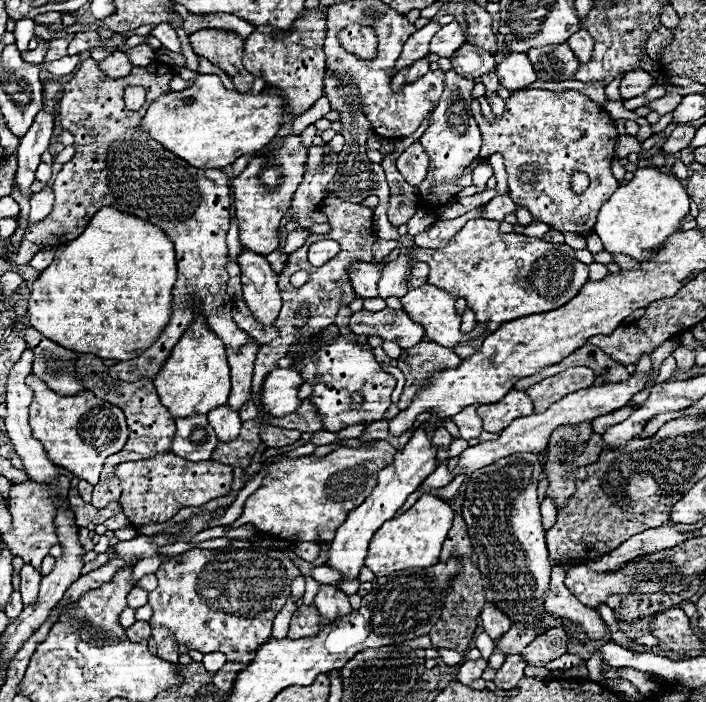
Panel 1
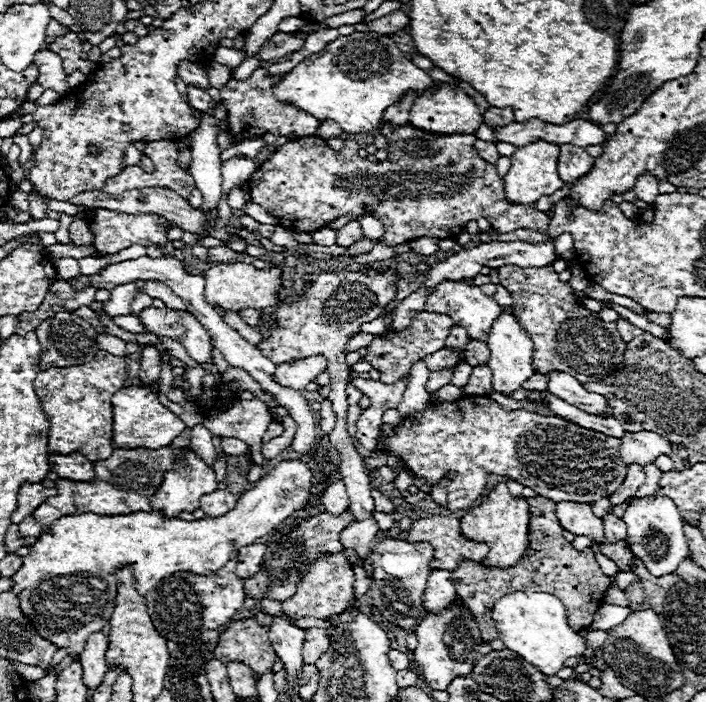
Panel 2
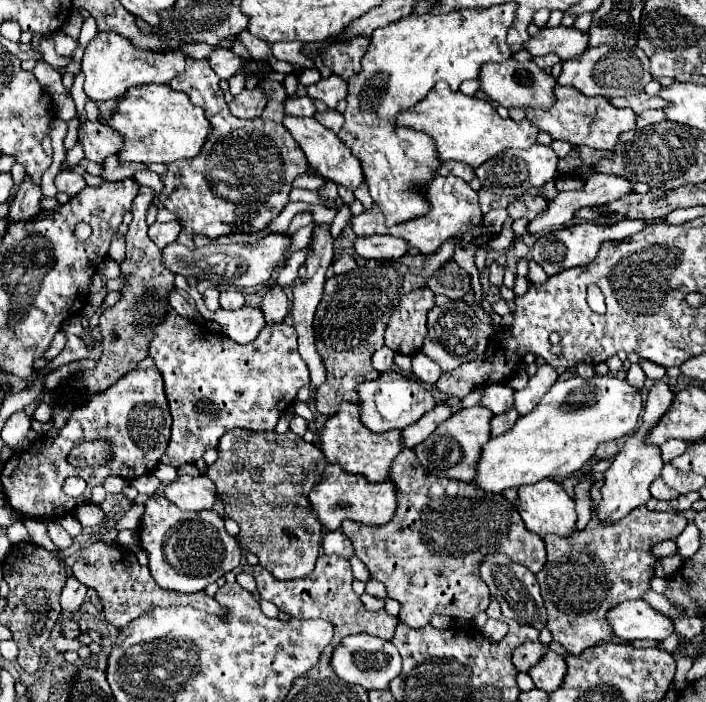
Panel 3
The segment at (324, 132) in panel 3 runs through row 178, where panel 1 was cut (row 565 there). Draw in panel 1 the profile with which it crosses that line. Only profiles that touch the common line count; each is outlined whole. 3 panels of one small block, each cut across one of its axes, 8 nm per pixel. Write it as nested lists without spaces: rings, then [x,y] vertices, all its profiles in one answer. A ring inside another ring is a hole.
[[[426,422],[420,428],[416,428],[410,442],[402,450],[396,452],[394,464],[378,472],[378,484],[374,486],[370,496],[358,508],[354,508],[348,514],[346,522],[336,530],[336,538],[332,540],[332,546],[328,552],[330,558],[328,558],[326,566],[340,570],[346,580],[358,578],[358,572],[364,566],[368,544],[370,544],[376,528],[380,528],[380,524],[390,520],[396,514],[396,510],[406,502],[406,498],[436,470],[436,466],[438,466],[436,454],[438,454],[438,448],[432,444],[432,436],[430,436],[428,422]]]

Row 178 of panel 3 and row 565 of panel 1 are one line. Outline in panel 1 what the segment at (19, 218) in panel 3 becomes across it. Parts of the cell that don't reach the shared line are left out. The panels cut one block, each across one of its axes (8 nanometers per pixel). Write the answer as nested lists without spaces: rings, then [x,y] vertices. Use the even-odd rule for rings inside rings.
[[[24,564],[22,570],[20,570],[20,594],[22,594],[22,600],[24,604],[32,604],[32,600],[36,600],[38,596],[38,584],[40,584],[40,578],[42,574],[36,572],[36,568],[32,568],[30,564]]]

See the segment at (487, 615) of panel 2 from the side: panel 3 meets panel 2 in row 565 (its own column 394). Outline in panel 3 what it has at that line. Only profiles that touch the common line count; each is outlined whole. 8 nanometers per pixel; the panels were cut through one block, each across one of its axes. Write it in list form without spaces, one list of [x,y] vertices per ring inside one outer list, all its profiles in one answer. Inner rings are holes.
[[[402,450],[392,462],[392,482],[400,492],[398,510],[392,522],[384,526],[366,526],[352,520],[342,524],[342,532],[354,540],[356,556],[366,564],[370,576],[380,580],[386,586],[388,598],[396,598],[402,602],[402,610],[398,620],[412,626],[422,628],[430,624],[434,614],[450,616],[450,618],[464,618],[472,620],[478,612],[486,610],[490,604],[490,592],[486,582],[480,578],[480,562],[492,552],[506,552],[512,562],[518,562],[532,570],[534,574],[546,562],[546,546],[544,540],[526,530],[516,506],[508,502],[502,494],[484,494],[484,490],[476,490],[472,482],[462,480],[448,480],[428,474],[420,460],[416,458],[414,450]]]

